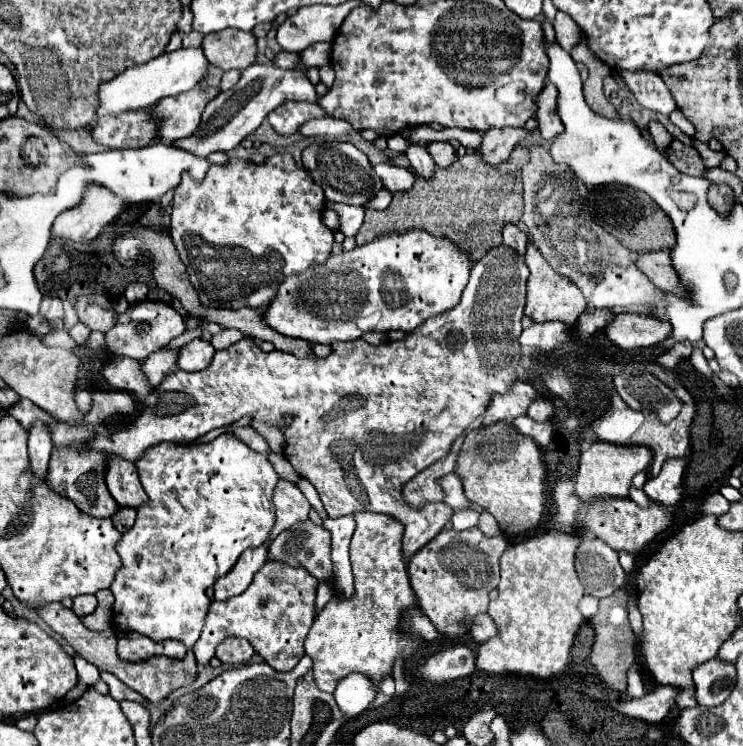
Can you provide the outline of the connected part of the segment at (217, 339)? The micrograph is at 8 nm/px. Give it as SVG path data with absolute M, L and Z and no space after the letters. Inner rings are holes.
M223 330L223 332L219 332L219 334L215 334L215 336L211 338L211 344L213 344L215 350L223 350L223 348L233 346L233 344L239 342L241 338L245 338L245 336L243 336L239 330Z

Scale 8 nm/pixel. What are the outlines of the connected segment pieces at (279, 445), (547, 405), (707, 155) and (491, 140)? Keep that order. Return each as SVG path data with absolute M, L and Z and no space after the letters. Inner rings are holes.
M261 422L261 424L251 424L257 432L263 432L265 440L269 440L269 446L273 452L281 454L283 452L283 444L285 444L285 438L281 436L281 432L277 432L277 428L269 428L269 424Z
M537 396L533 400L533 404L529 406L529 410L527 410L527 416L533 418L533 420L537 420L537 422L547 422L553 416L553 410L555 408L553 408L553 402L551 400Z
M695 142L695 148L699 150L699 154L701 154L701 158L703 158L703 162L705 162L707 168L717 168L717 166L721 164L721 160L727 156L725 150L723 150L723 152L713 152L713 150L709 150L709 146L703 144L703 142Z
M491 128L487 132L483 132L483 144L481 144L481 154L485 158L485 162L497 166L499 162L507 160L513 146L519 144L521 140L525 140L529 136L527 128Z

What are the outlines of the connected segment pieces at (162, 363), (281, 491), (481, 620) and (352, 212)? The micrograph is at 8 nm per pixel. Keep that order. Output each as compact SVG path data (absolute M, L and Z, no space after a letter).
M165 348L161 352L155 352L153 356L149 356L149 360L141 362L141 366L145 368L145 374L149 376L149 384L153 386L159 386L161 380L171 372L171 368L177 364L179 360L179 354L181 350L171 350L171 348Z
M279 480L275 494L273 494L273 504L275 504L277 520L275 520L275 528L271 536L277 536L279 532L293 526L295 522L303 522L311 510L303 492L287 480Z
M481 614L473 620L473 626L471 626L471 638L475 642L485 642L489 638L493 638L497 634L497 628L495 628L495 622L489 614Z
M325 202L325 208L335 210L339 216L339 230L345 234L345 238L355 238L364 220L364 209L337 202Z

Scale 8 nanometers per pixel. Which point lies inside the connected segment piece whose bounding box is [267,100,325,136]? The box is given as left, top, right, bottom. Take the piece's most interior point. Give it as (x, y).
(287, 119)

